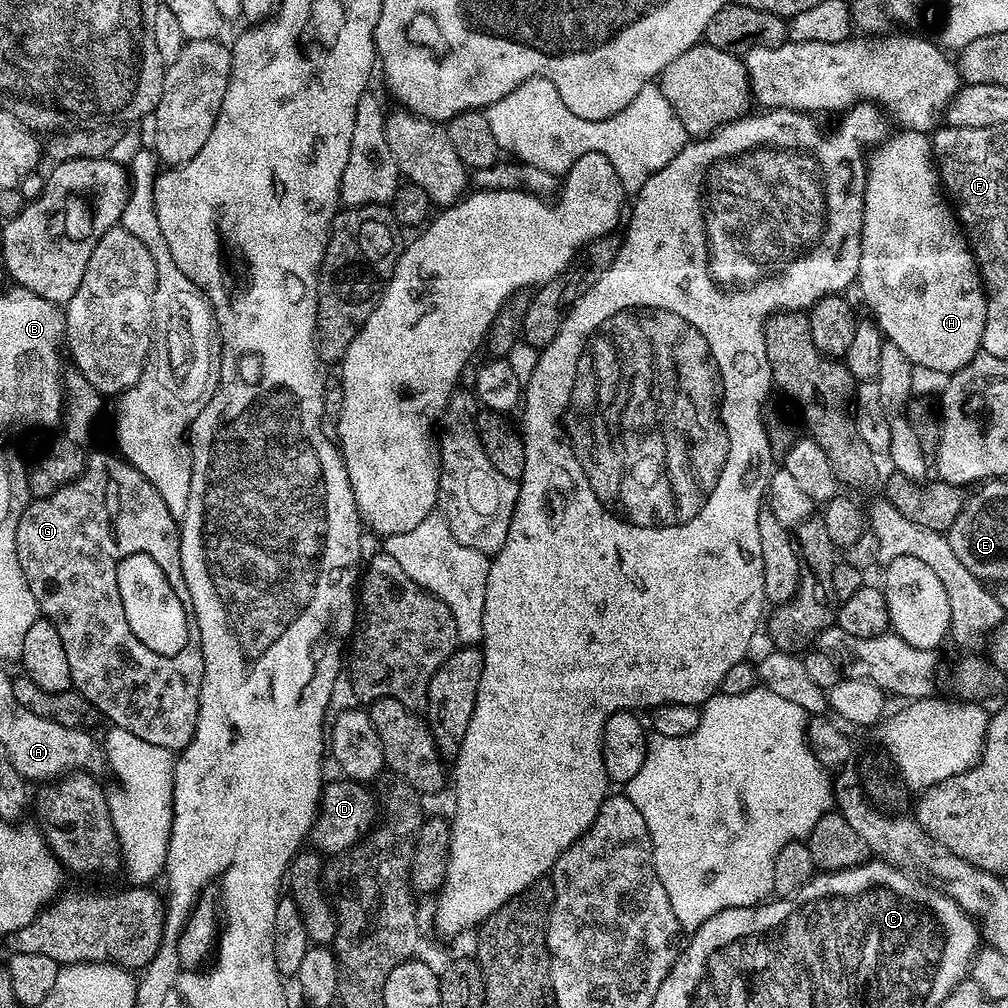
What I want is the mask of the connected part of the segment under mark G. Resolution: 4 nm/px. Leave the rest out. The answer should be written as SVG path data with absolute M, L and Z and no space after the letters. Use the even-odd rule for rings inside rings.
M96 452L87 457L84 473L80 475L74 482L70 482L66 486L62 486L62 490L58 490L54 494L50 494L41 500L33 499L28 505L28 509L22 514L22 518L18 522L18 530L16 531L16 549L18 550L18 566L22 566L22 574L26 578L26 586L30 586L30 594L34 594L34 602L38 609L39 615L45 620L49 620L54 628L58 630L58 635L62 640L62 647L66 650L66 659L70 666L70 678L72 679L71 687L80 695L88 699L89 705L93 709L96 708L109 721L109 725L121 728L122 730L130 730L130 734L138 734L138 738L142 738L142 742L150 742L154 746L162 746L169 750L183 750L185 746L194 738L194 730L196 729L196 719L198 718L198 710L200 709L200 691L202 690L202 678L204 677L204 663L202 662L202 642L200 635L188 636L184 638L184 644L180 648L180 652L174 654L166 654L166 652L158 652L152 648L152 652L148 650L148 644L136 634L136 630L132 628L130 620L128 620L128 612L124 606L122 598L122 585L118 580L120 574L120 562L126 560L130 556L138 554L138 556L146 556L148 560L152 560L156 566L160 566L162 562L170 562L174 558L180 558L180 550L160 550L160 548L180 548L180 546L158 546L154 542L150 542L150 548L143 548L140 552L140 542L138 538L132 534L132 540L126 536L126 546L120 546L120 550L116 550L110 532L108 532L108 512L106 512L106 500L104 494L108 494L110 484L120 484L120 488L134 492L140 498L140 506L144 508L144 514L164 514L166 510L166 502L162 502L162 494L158 494L158 490L154 490L154 486L144 477L141 472L128 463L127 460L119 455L111 456L108 452Z

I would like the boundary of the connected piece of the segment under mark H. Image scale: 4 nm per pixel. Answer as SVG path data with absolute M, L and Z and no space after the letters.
M911 130L895 136L879 145L868 160L858 289L887 343L898 346L914 366L951 374L981 351L988 298L968 238L942 187L931 139L923 132Z

